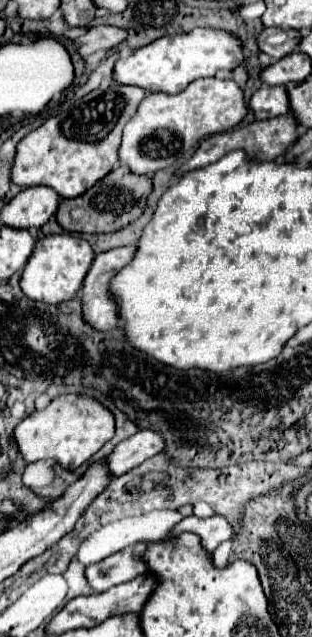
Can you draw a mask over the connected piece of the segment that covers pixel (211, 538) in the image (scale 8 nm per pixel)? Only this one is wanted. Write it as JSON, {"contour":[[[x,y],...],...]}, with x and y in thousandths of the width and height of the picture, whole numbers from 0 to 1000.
{"contour":[[[603,810],[590,813],[551,835],[551,841],[577,835],[622,835],[647,841],[647,854],[667,867],[686,867],[712,851],[744,848],[750,829],[724,819],[718,810],[673,810],[673,813],[628,813]]]}

